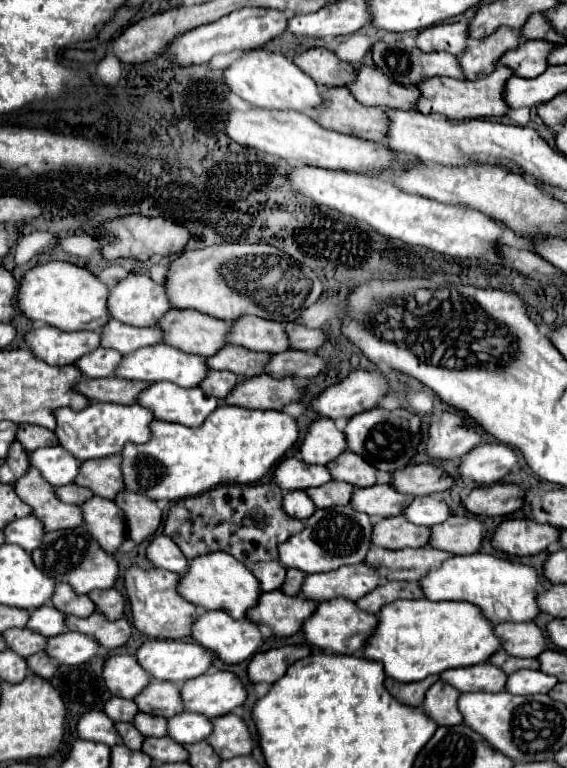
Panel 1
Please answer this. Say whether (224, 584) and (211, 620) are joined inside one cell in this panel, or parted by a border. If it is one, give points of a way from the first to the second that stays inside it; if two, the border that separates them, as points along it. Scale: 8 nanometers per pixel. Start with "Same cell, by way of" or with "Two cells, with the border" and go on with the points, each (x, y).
Two cells, with the border (202, 610), (221, 610), (229, 613), (229, 615), (233, 617), (233, 619), (241, 620), (246, 618)

